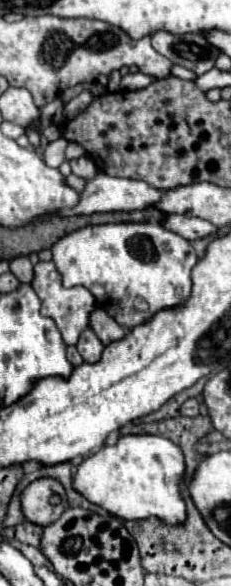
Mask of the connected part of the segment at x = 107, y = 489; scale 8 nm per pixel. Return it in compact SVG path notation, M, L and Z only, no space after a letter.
M130 434L84 458L74 472L72 486L86 500L108 510L116 518L142 520L156 516L168 524L178 524L186 518L186 508L178 490L182 472L184 456L174 442L152 434Z

